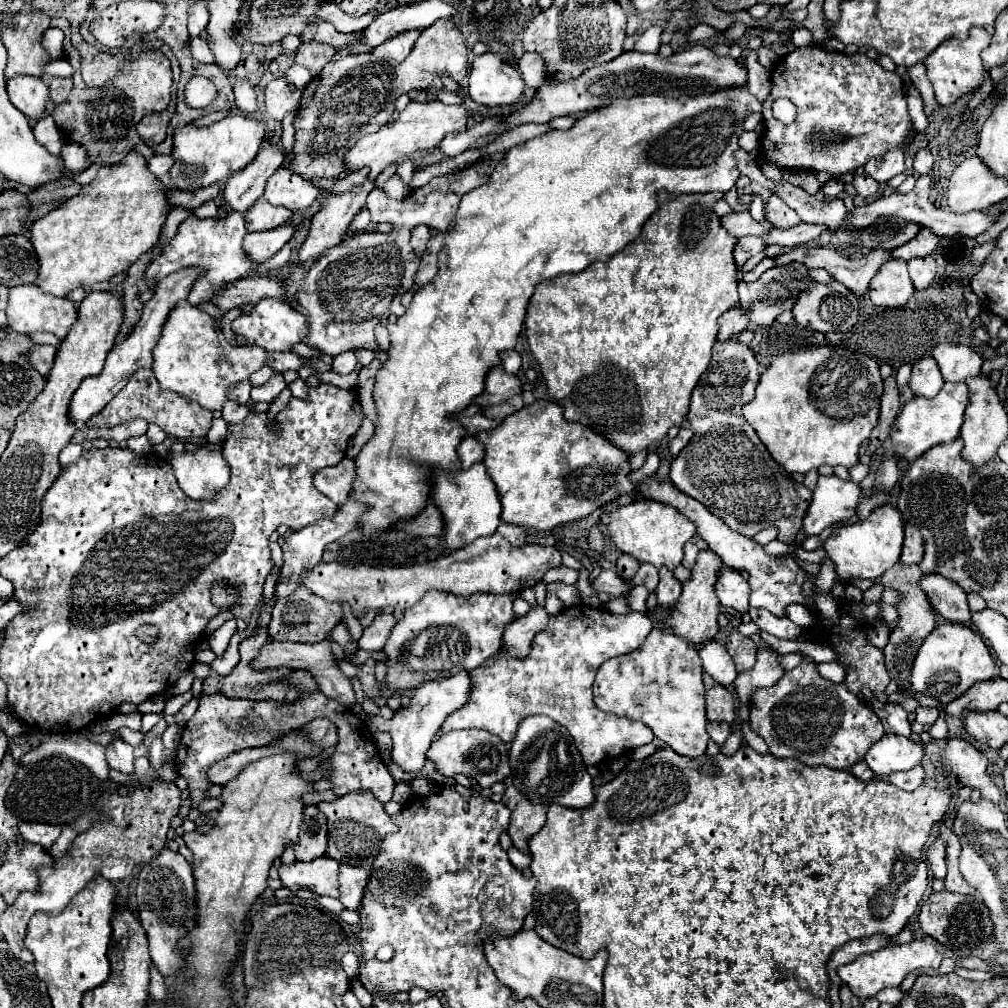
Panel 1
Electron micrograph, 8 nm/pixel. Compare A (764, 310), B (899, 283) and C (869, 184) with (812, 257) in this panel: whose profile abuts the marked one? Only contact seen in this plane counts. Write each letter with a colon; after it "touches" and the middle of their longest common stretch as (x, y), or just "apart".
A: touches (792, 262)
B: touches (875, 273)
C: apart

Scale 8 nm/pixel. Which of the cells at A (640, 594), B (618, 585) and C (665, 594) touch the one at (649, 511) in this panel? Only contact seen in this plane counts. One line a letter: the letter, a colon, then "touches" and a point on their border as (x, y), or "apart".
A: apart
B: apart
C: touches (668, 567)

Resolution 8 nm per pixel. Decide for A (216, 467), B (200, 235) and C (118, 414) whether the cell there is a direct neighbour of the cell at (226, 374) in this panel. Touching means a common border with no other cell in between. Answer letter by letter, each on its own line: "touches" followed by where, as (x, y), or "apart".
A: apart
B: touches (191, 303)
C: touches (178, 392)

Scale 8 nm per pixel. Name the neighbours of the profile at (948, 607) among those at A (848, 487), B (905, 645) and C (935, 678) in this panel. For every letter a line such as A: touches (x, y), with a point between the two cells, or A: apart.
A: apart
B: touches (927, 595)
C: touches (958, 623)

